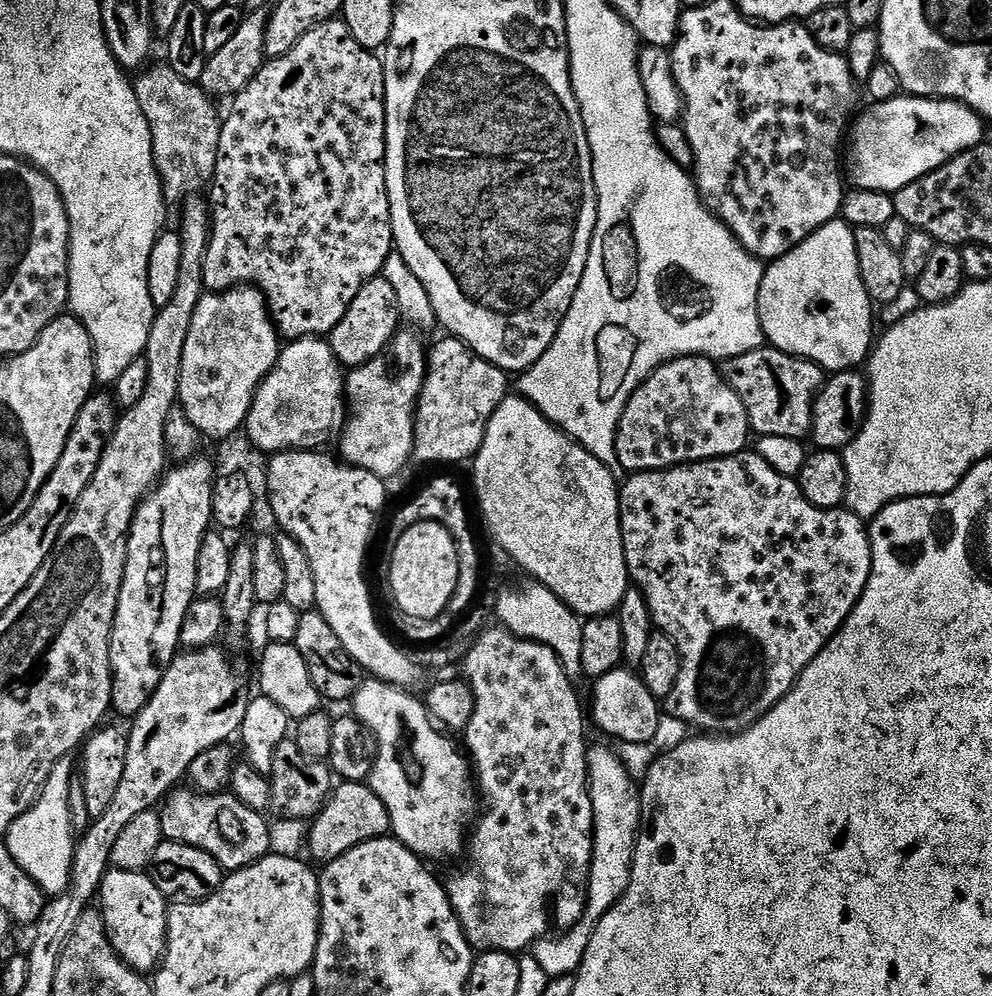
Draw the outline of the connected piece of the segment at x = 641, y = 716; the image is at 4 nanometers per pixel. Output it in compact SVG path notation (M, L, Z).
M626 668L611 671L610 674L595 679L592 692L590 718L606 734L620 740L622 744L651 745L658 737L659 722L662 719L659 700L650 694L643 679Z

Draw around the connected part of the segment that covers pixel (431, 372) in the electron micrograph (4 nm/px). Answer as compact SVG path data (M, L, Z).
M447 339L431 345L424 385L416 404L414 456L424 464L473 459L481 448L494 410L510 392L507 373L476 355L464 341Z

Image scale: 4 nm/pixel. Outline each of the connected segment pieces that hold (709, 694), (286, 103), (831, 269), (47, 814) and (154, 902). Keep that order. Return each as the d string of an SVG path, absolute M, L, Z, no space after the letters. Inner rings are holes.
M745 450L739 452L737 456L719 456L717 460L700 460L696 464L677 464L675 468L662 468L659 472L637 472L629 475L627 479L628 481L623 481L620 490L620 529L624 539L624 553L626 554L628 575L631 583L639 588L641 594L644 595L644 601L647 602L648 609L652 615L653 625L663 635L672 637L677 650L680 651L680 673L678 674L676 688L672 691L670 697L670 705L672 704L672 709L670 709L671 715L683 720L686 725L692 728L693 726L696 727L696 730L707 730L712 734L735 734L742 732L745 728L749 728L751 724L760 720L792 689L805 666L828 645L832 637L836 635L836 631L843 626L848 615L854 610L854 606L860 600L861 594L866 590L866 582L872 573L871 567L868 567L872 562L872 537L869 525L847 507L820 508L818 505L810 503L804 495L801 485L793 477L783 476L770 462L764 461L756 450Z
M333 18L306 33L284 56L269 59L255 78L231 101L232 113L220 129L215 187L220 187L220 205L215 205L217 224L215 243L228 244L221 250L224 269L220 272L221 289L233 286L259 288L268 302L268 310L277 333L285 341L327 337L346 318L348 307L370 281L384 271L387 258L394 252L390 198L386 190L386 106L384 105L384 62L379 55L363 48L343 19Z
M843 218L834 219L829 224L822 225L817 232L807 236L797 248L791 248L785 256L780 256L765 267L762 286L760 287L760 324L764 327L767 343L771 347L790 353L792 356L801 356L804 360L813 360L816 365L824 369L825 373L835 374L856 370L859 369L859 364L861 367L868 360L874 348L874 336L872 340L872 306L874 307L874 300L870 295L869 285L861 276L859 252L856 249L856 233L853 225Z
M67 756L54 766L39 802L22 818L16 819L6 834L8 849L19 868L50 896L60 895L71 887L72 867L78 845L76 836L74 838L70 808L74 761L72 756Z
M109 869L100 884L98 893L98 904L102 913L103 922L108 934L111 946L131 969L141 974L148 974L159 967L167 951L168 940L168 909L169 903L155 882L153 882L149 873L122 871L120 869Z

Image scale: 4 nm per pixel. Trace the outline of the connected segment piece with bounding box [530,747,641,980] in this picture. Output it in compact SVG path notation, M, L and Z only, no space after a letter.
M593 747L588 754L588 792L591 794L591 808L594 810L593 823L593 846L592 865L589 868L588 887L586 889L584 914L579 922L572 928L560 934L560 938L554 936L544 937L532 945L530 954L546 974L549 979L556 980L560 976L573 975L579 971L582 958L585 956L586 948L590 944L594 930L602 918L620 900L622 894L629 888L632 880L632 866L634 850L636 849L637 834L640 832L641 824L641 802L639 789L634 784L635 779L628 771L621 757L606 748Z

